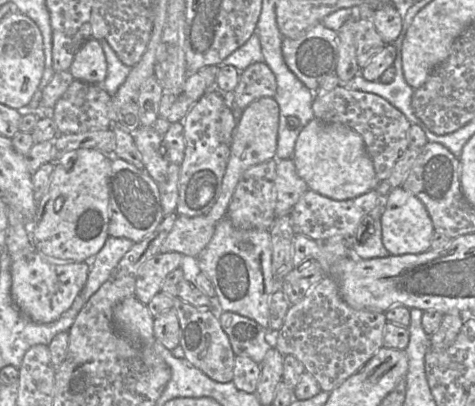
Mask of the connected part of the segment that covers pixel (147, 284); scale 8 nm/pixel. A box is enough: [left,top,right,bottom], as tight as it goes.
[135,252,181,305]

